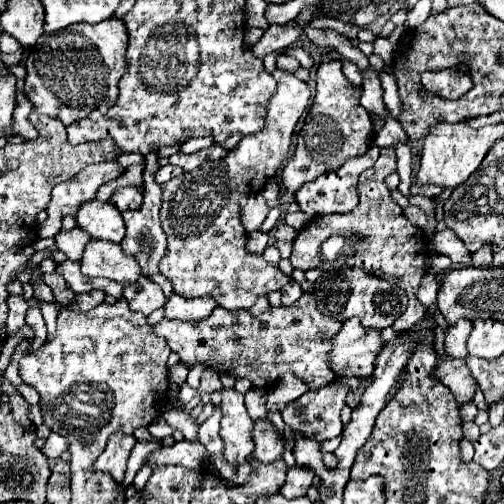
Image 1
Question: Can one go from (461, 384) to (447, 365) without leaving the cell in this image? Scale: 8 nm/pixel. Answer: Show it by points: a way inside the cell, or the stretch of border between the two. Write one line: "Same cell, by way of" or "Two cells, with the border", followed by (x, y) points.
Same cell, by way of (453, 375)

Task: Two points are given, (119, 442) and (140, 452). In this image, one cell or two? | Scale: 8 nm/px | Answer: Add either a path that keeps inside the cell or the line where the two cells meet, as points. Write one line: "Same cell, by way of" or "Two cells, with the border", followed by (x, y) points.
Two cells, with the border (119, 483), (122, 483), (122, 480), (124, 479), (130, 452), (132, 451), (132, 448), (137, 444), (137, 442)

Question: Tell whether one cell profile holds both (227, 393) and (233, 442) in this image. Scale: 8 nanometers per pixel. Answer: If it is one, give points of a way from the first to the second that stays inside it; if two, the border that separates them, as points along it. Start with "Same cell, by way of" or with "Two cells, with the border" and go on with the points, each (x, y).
Same cell, by way of (234, 430)

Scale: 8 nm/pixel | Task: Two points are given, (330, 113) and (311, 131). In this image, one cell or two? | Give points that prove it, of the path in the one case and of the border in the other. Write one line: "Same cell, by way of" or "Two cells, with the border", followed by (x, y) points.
Same cell, by way of (315, 111)

